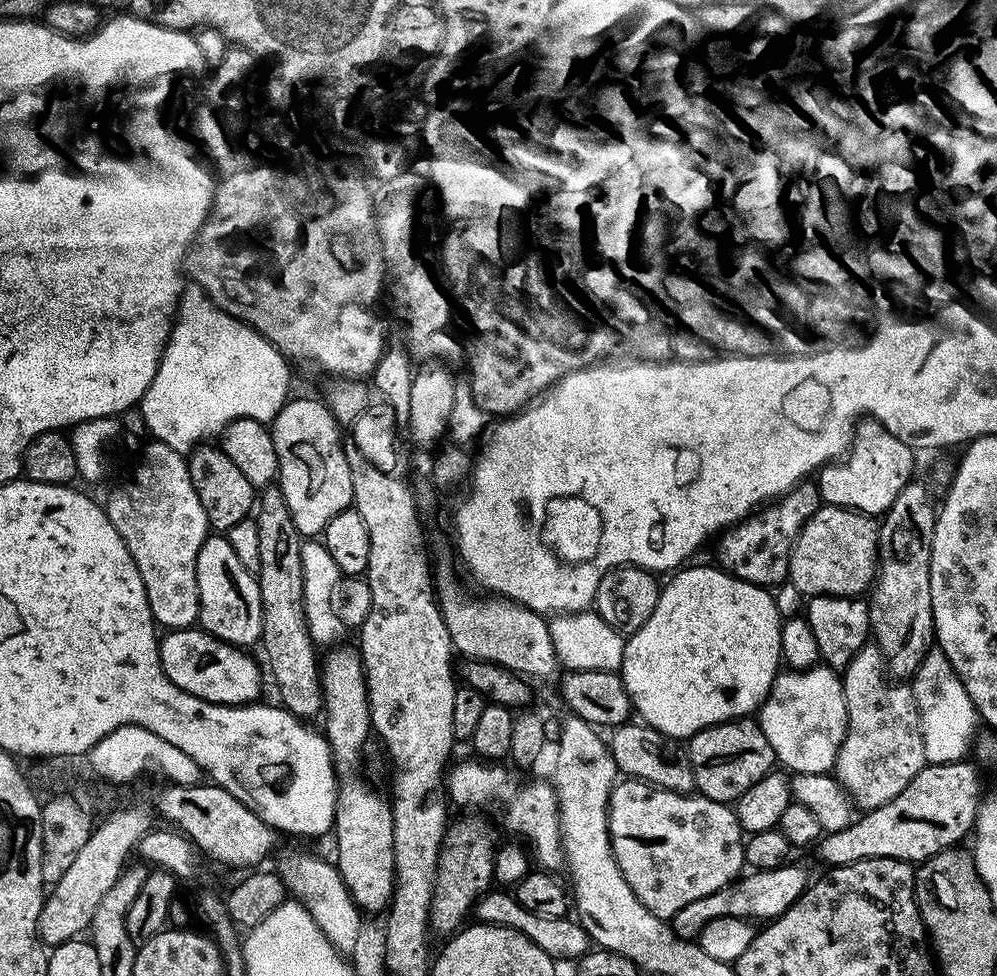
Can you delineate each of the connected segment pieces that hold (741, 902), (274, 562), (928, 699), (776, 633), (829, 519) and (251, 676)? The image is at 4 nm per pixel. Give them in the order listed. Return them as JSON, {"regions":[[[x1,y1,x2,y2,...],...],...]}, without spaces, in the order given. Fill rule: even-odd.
{"regions":[[[790,862,782,867,770,871,751,871,747,873,731,890,724,889,708,895,698,902,690,902,682,910,672,916,669,924,676,937,683,940,695,941,699,939,705,926,718,917,737,916,743,918,762,918,761,920,773,920,780,916,786,909,792,907,797,900,804,895,810,879,805,870]],[[268,486,263,489,264,497,259,497,258,512,258,550,260,551,260,570,258,579,260,582,260,601,262,602,262,649,268,655,268,668,280,687,279,703,288,711,301,718,319,717,324,706,324,693,320,687,318,675,318,660,316,664,316,652,314,641,308,632,308,621,304,619,304,575,300,565,299,555,284,556,288,552,288,532,293,531,292,517,288,514,288,507,284,502,284,495,279,487]],[[929,650,925,654,919,670,914,674,915,680,916,709,920,711,920,725,924,727,927,763,953,764,956,760,965,759,977,735,978,713,976,707,972,705,971,698,966,694,964,683,957,680,956,671,952,669,944,653,939,650]],[[684,566,671,577,669,584,661,591,658,602,654,606,654,614,650,614,647,622,639,630,631,633,627,637,624,646,624,663,620,666,618,673,624,681,624,691,627,692,631,707,634,709,641,721,645,725,651,725,657,731,664,733,673,740,684,742,689,736,693,736,698,730,709,728,715,724,721,724,727,720,739,720,748,718,760,708,767,699,768,694,775,682,778,673,782,668,782,653,780,650,780,626,782,615,776,609,776,604,772,601,772,596,767,587,751,584,745,580,740,580,731,572,719,567,713,568,688,568]],[[824,504,801,525,788,557,788,582,806,598,859,597,875,583,880,525,875,516,855,509]],[[196,626,165,631,159,646,164,676,191,696,211,704,251,704,259,697,256,695,260,692,260,672,245,649,219,640]]]}

